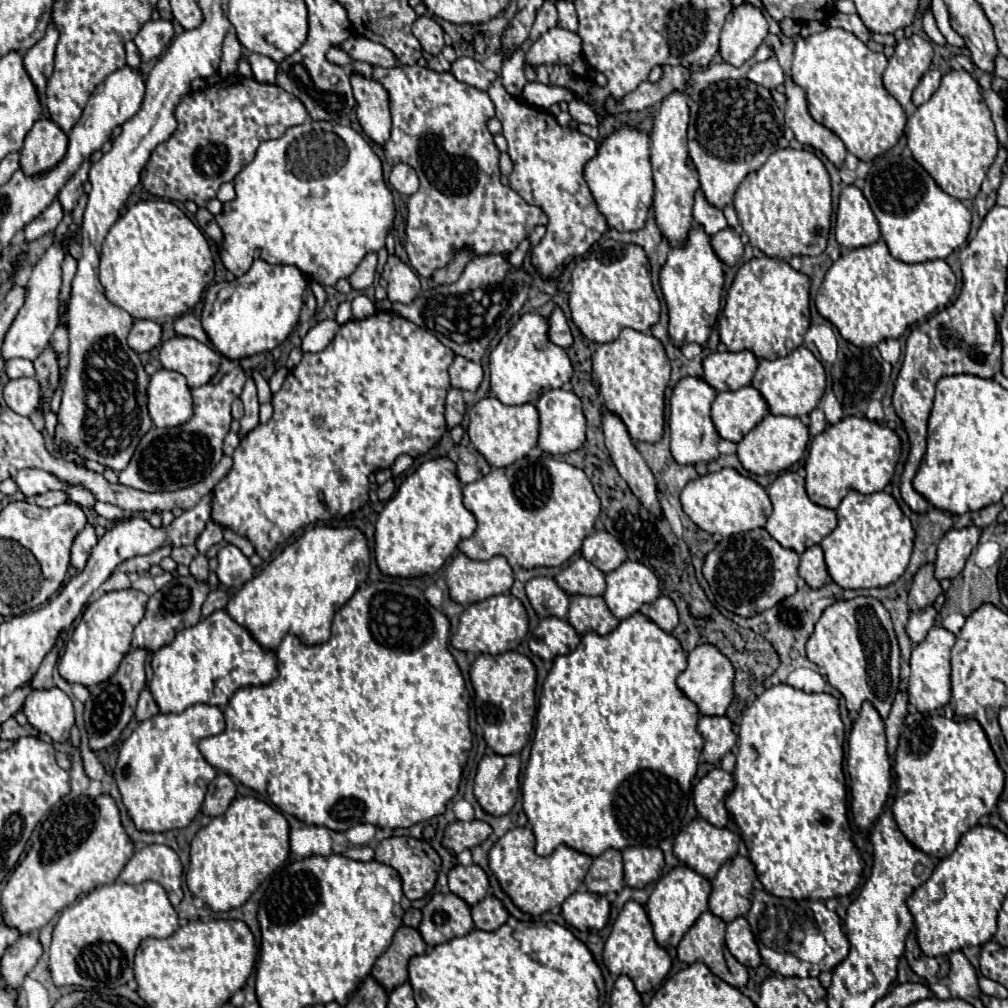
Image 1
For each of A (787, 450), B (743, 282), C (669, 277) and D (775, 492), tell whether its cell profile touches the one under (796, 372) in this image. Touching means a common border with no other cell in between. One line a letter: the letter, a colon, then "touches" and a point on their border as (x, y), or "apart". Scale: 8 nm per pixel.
A: touches (785, 415)
B: touches (783, 355)
C: apart
D: apart

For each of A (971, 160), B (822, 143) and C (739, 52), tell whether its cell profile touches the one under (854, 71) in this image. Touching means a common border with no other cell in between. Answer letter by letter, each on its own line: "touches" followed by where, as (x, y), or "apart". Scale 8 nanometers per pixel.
A: touches (905, 124)
B: touches (814, 119)
C: apart

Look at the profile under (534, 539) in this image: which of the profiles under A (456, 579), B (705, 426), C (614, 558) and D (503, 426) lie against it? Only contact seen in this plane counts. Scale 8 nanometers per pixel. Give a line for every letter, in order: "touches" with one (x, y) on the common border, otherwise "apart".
A: touches (487, 559)
B: apart
C: touches (582, 542)
D: touches (511, 463)

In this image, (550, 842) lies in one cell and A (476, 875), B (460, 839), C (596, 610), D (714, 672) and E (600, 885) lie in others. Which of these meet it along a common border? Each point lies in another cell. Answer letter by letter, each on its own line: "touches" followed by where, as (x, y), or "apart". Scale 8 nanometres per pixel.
A: apart
B: apart
C: touches (602, 635)
D: touches (682, 691)
E: touches (606, 850)

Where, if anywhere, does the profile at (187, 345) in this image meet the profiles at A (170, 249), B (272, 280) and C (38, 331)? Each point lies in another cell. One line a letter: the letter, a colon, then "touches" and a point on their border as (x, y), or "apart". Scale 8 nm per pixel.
A: apart
B: touches (215, 350)
C: apart

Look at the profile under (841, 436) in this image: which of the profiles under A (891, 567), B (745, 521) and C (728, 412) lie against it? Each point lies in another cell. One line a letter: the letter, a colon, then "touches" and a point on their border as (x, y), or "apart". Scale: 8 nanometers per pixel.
A: touches (860, 493)
B: apart
C: apart

